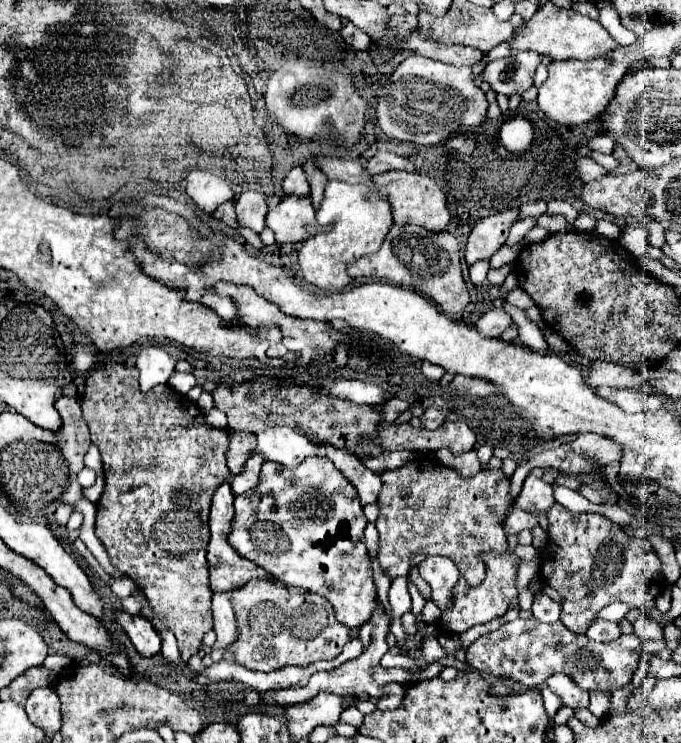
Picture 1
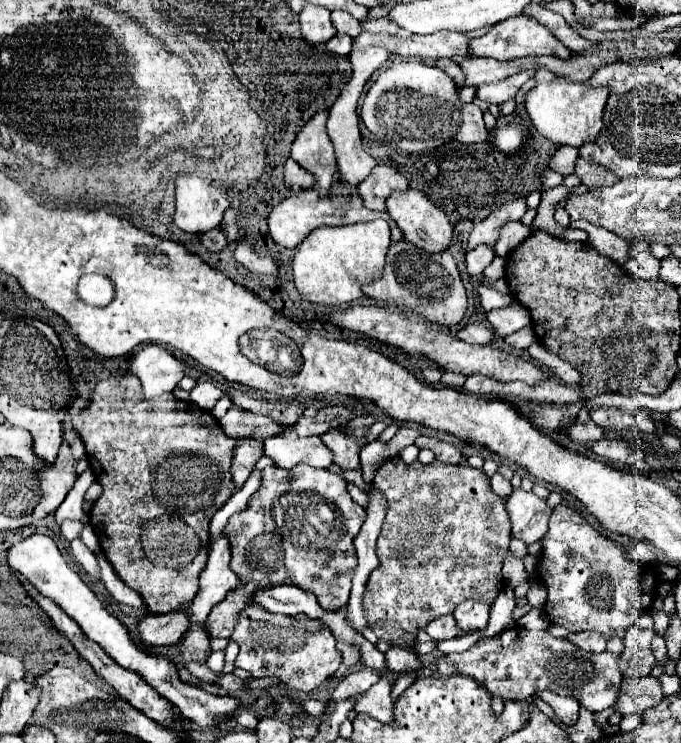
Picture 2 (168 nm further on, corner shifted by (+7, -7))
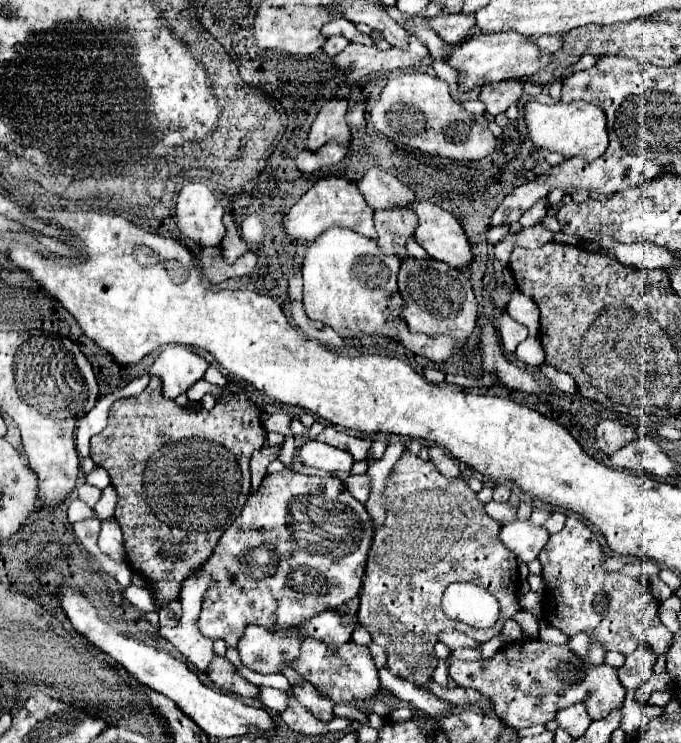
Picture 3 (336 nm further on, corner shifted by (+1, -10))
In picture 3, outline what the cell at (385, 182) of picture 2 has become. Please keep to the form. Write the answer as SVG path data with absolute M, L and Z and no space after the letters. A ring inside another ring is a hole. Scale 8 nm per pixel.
M398 204L390 208L374 210L374 224L378 230L378 246L386 254L396 254L406 258L406 238L414 236L416 228L416 214L412 204Z

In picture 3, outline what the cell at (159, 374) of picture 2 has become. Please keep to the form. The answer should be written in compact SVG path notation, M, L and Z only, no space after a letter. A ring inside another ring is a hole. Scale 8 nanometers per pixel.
M168 344L156 356L154 364L148 366L148 374L160 378L162 394L176 398L198 382L208 368L208 362L192 350L176 344Z

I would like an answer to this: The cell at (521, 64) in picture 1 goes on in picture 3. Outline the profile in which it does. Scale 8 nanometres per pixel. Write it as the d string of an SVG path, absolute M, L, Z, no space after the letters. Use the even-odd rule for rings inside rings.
M502 80L484 84L480 90L480 100L486 104L486 112L492 116L506 112L506 108L520 100L524 94L524 84L520 80Z

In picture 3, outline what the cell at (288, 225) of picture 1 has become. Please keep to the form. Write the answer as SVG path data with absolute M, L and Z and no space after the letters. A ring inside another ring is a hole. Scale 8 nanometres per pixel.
M334 176L318 180L284 216L286 234L292 236L298 242L316 240L330 226L350 228L350 230L364 234L368 238L376 238L376 228L374 228L374 222L372 222L372 208L366 204L366 200L358 192L356 184L348 182L344 178L334 178Z

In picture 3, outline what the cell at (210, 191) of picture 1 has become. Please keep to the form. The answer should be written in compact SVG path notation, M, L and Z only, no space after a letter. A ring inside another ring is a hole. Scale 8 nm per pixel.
M184 184L176 204L178 230L200 246L218 246L224 238L224 206L204 184Z

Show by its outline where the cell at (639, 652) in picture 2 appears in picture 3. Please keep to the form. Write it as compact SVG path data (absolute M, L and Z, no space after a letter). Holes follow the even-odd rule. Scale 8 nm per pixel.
M640 644L632 654L626 656L624 666L618 670L620 682L626 690L636 690L640 688L654 672L656 664L656 654L648 644Z

